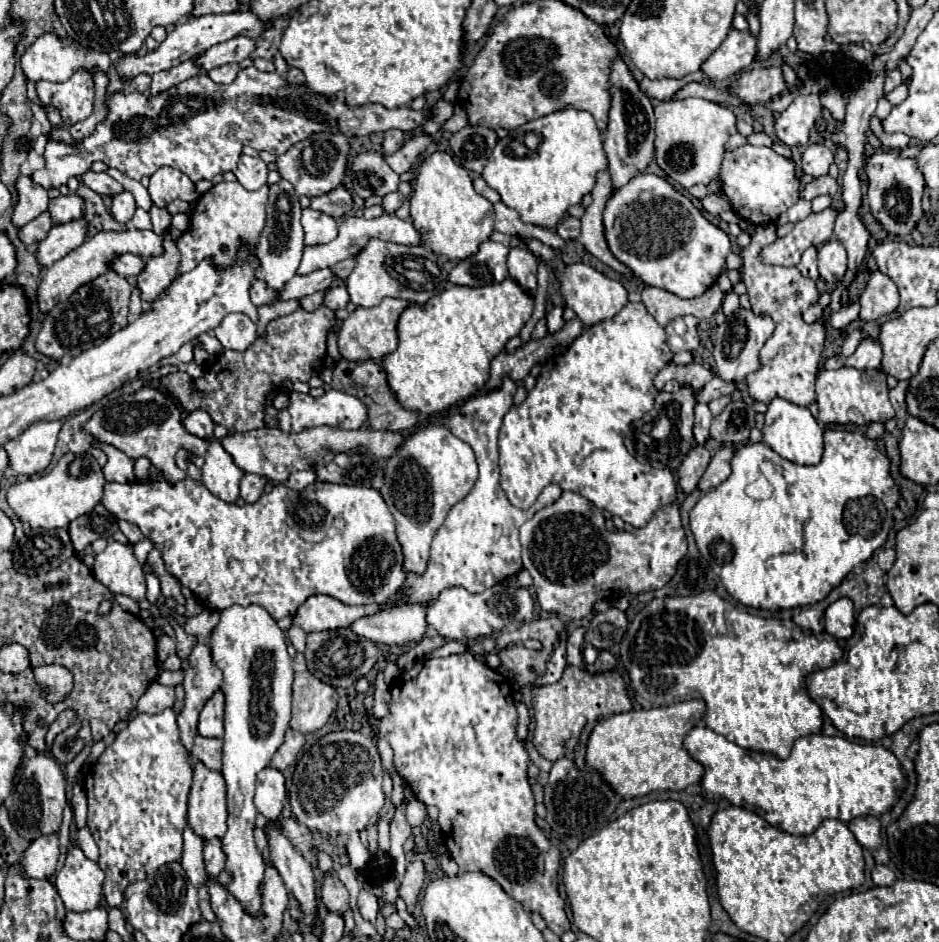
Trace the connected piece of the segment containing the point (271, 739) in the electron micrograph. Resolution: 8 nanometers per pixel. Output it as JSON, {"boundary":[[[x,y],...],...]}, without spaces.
{"boundary":[[[233,604],[221,610],[221,620],[211,632],[209,648],[215,666],[223,672],[221,690],[225,694],[225,746],[221,772],[227,782],[229,818],[223,850],[227,854],[227,872],[233,874],[233,882],[227,890],[245,906],[245,910],[257,914],[261,906],[259,884],[263,880],[265,862],[253,840],[257,818],[257,808],[253,804],[255,776],[269,766],[289,728],[293,668],[287,654],[285,632],[269,612],[257,604]]]}

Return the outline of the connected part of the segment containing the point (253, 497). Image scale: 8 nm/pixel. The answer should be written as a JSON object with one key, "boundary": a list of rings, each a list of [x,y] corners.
{"boundary":[[[245,474],[243,480],[241,480],[241,498],[245,502],[257,502],[259,496],[263,494],[263,488],[265,488],[267,480],[259,474]]]}

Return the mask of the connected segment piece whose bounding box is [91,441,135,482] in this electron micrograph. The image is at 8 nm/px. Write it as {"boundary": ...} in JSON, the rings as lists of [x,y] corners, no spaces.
{"boundary":[[[96,441],[91,443],[91,446],[103,450],[109,458],[103,468],[107,482],[131,482],[135,478],[135,474],[133,474],[135,460],[133,458],[127,458],[121,450],[117,450],[115,446],[109,446],[105,442]]]}

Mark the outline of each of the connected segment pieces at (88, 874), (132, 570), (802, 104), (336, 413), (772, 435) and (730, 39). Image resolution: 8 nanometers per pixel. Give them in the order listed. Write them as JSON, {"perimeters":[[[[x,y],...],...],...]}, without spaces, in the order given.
{"perimeters":[[[[77,846],[69,848],[63,868],[55,874],[59,896],[63,898],[65,908],[73,912],[93,910],[99,906],[103,898],[103,880],[105,874],[101,872],[99,864],[89,860]]],[[[109,542],[109,546],[95,556],[93,576],[111,592],[125,594],[137,602],[145,600],[145,572],[137,562],[131,544]]],[[[799,94],[775,122],[777,138],[787,146],[807,146],[807,138],[815,122],[821,118],[823,106],[817,94]]],[[[329,390],[321,398],[291,392],[291,406],[287,410],[279,410],[277,418],[279,418],[279,428],[285,432],[301,432],[305,428],[323,426],[323,424],[345,428],[345,430],[359,430],[367,420],[367,408],[357,396],[351,396],[339,390]]],[[[775,398],[769,404],[769,410],[765,414],[763,438],[765,438],[765,444],[771,446],[785,460],[791,460],[795,464],[819,464],[821,462],[821,456],[823,456],[823,428],[817,424],[817,420],[809,412],[809,408],[801,408],[797,404],[787,402],[787,400]]],[[[733,28],[723,44],[705,60],[701,70],[709,76],[709,80],[723,82],[753,64],[755,44],[757,38],[749,30],[741,32]]]]}

